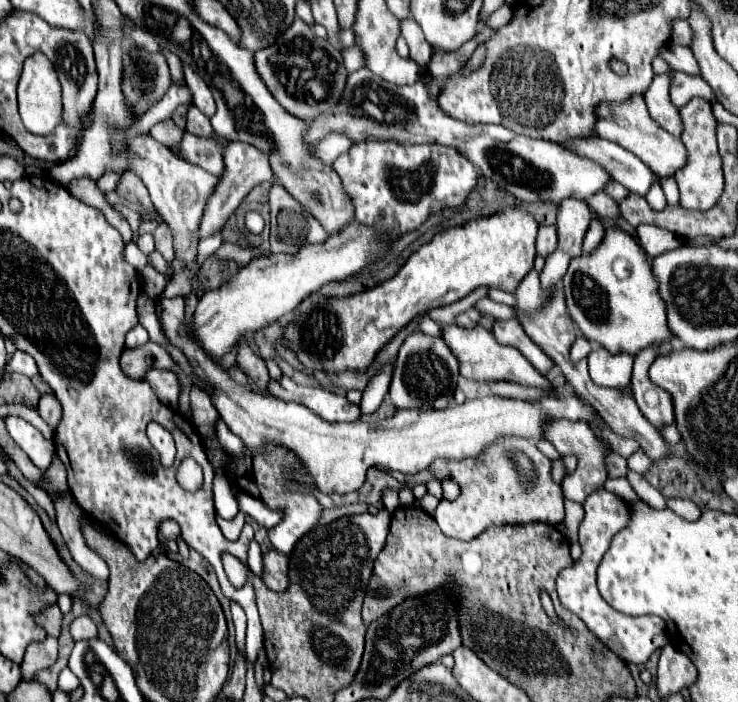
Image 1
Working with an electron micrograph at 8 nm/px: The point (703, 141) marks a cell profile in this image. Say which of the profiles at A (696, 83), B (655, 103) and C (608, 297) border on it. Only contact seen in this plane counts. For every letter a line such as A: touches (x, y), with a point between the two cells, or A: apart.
A: touches (694, 97)
B: touches (681, 122)
C: apart

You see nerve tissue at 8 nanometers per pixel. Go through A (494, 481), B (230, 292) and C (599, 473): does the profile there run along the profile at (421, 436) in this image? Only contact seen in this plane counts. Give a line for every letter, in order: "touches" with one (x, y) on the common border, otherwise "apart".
A: touches (484, 451)
B: touches (197, 343)
C: touches (564, 420)

